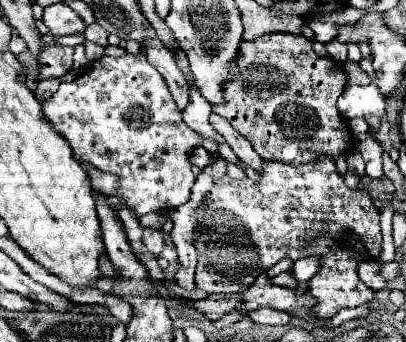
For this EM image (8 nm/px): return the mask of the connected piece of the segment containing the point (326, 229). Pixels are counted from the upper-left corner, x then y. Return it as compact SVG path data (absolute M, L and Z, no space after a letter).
M326 155L304 165L262 161L262 179L258 181L250 181L247 177L236 180L228 175L216 179L216 185L204 197L202 205L196 209L196 223L198 227L194 231L194 247L198 249L198 265L196 265L198 287L228 283L220 287L222 293L242 293L256 281L258 275L262 275L266 269L270 269L284 257L296 261L300 257L318 255L322 259L320 269L308 281L308 293L316 297L316 303L310 309L316 319L330 319L340 309L358 307L362 303L376 299L376 291L366 287L358 279L356 271L358 271L358 263L362 261L362 255L354 249L346 233L354 233L362 241L368 257L378 257L382 245L380 213L372 207L370 193L366 193L364 189L350 189L340 177L334 159L328 159Z

